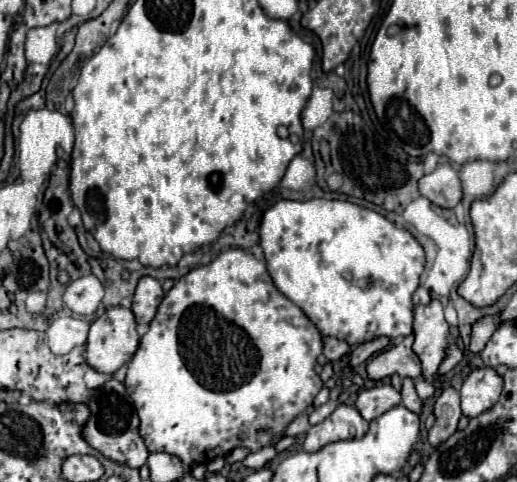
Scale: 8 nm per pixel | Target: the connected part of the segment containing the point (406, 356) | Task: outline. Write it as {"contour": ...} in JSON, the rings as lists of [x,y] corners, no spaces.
{"contour":[[[414,334],[406,336],[402,342],[386,348],[384,352],[380,352],[374,360],[368,362],[368,374],[374,380],[382,380],[392,376],[394,372],[400,374],[402,378],[420,378],[422,376],[422,366],[420,366],[420,358],[414,354],[412,350],[412,342],[414,342]]]}

